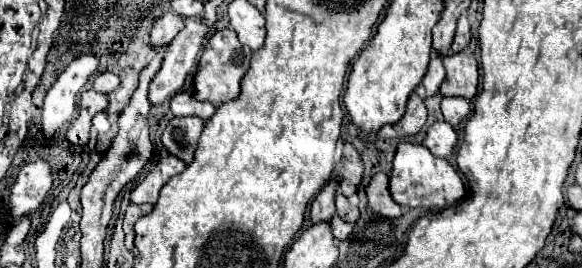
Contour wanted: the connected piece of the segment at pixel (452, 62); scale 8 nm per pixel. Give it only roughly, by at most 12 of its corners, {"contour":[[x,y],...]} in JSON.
{"contour":[[469,51],[443,59],[443,97],[473,99],[477,59]]}

